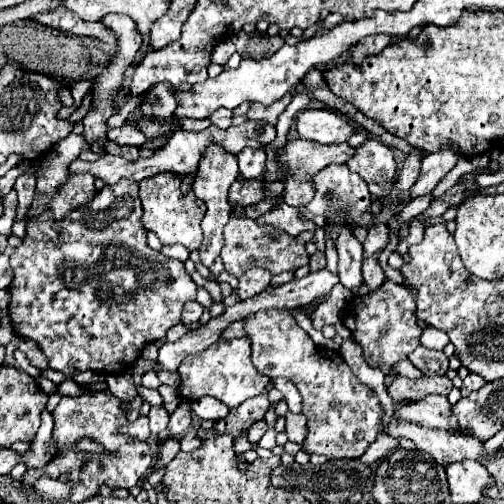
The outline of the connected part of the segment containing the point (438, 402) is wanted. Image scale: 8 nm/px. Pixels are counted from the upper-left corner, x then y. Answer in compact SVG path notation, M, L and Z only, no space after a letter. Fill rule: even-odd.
M430 394L420 402L402 404L396 410L396 416L402 416L404 420L416 422L424 428L462 432L456 416L452 414L452 404L448 402L446 396L438 396L438 394Z

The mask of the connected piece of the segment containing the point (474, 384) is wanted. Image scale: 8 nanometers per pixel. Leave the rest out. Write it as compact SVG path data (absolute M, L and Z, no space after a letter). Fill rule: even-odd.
M468 374L468 376L464 378L464 384L462 384L460 392L462 392L462 396L468 396L470 392L474 392L474 390L482 388L484 384L486 384L486 380L482 380L482 376L476 376L476 374Z

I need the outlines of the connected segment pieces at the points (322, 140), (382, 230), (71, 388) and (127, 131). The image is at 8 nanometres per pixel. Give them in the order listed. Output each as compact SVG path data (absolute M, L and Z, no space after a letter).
M302 110L296 116L296 128L300 138L318 144L340 144L356 132L342 114L332 110Z
M374 222L368 228L368 236L364 240L364 256L372 256L372 254L384 250L384 246L386 246L386 234L388 234L388 226Z
M70 378L58 386L58 394L62 394L62 396L78 396L78 394L82 394L82 392L86 392L86 390L82 390L82 388L80 388L74 380L70 380Z
M130 124L108 130L108 140L116 142L120 146L142 146L142 144L146 144L146 138L142 136L142 132L138 132L138 128L134 128Z

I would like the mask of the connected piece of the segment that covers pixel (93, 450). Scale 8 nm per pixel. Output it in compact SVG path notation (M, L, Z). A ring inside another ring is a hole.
M84 438L84 440L80 440L80 446L78 446L78 450L76 452L88 452L88 454L102 454L102 452L108 452L102 444L98 444L98 442L94 442L94 440L88 440L88 438Z

